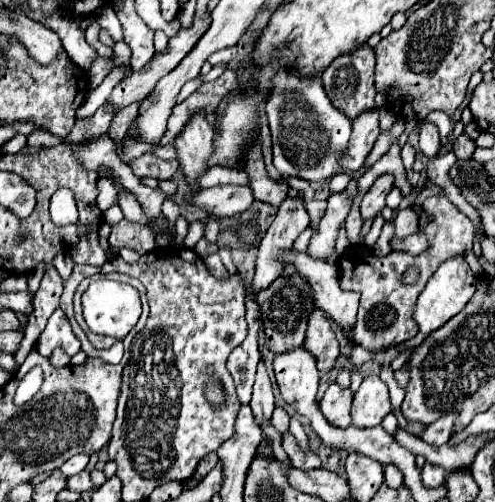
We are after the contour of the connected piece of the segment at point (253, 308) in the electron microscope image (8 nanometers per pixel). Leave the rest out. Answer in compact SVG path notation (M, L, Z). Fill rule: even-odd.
M247 295L247 323L249 331L241 347L235 347L229 355L227 369L233 375L237 395L241 403L251 401L251 387L255 383L255 369L261 359L261 353L257 349L257 333L259 333L259 305L253 301L251 295Z

